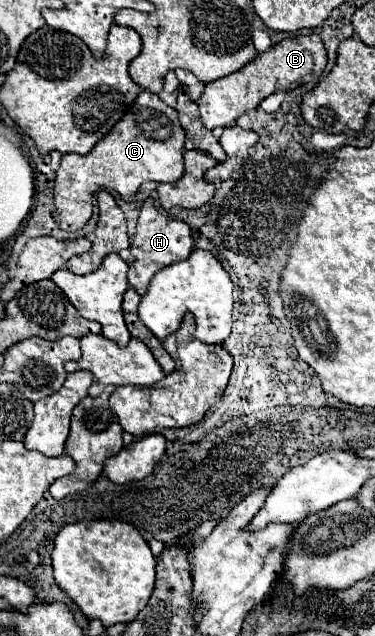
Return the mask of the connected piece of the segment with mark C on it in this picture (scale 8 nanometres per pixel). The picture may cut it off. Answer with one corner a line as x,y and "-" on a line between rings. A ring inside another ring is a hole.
142,91
136,97
134,111
126,113
118,125
112,127
112,133
92,149
92,153
62,155
54,185
58,225
64,231
82,229
92,217
94,193
102,189
118,193
124,201
132,201
144,181
178,181
184,175
184,141
186,135
176,109
162,103
158,95

